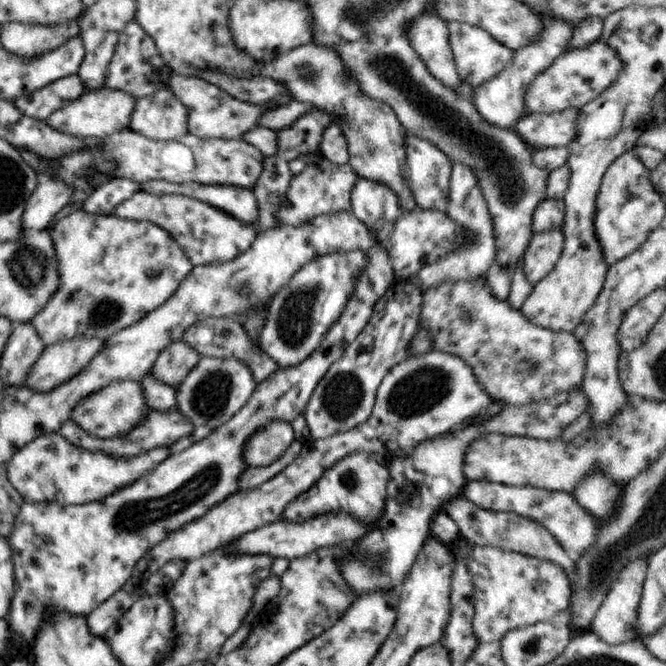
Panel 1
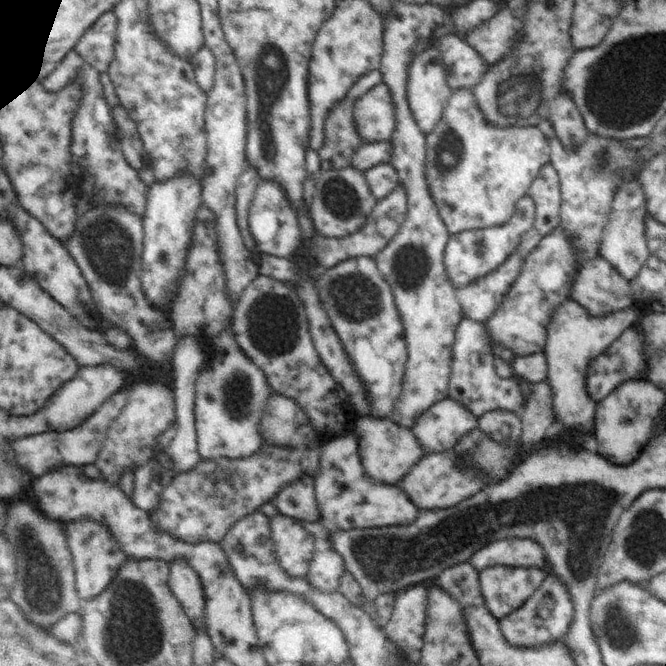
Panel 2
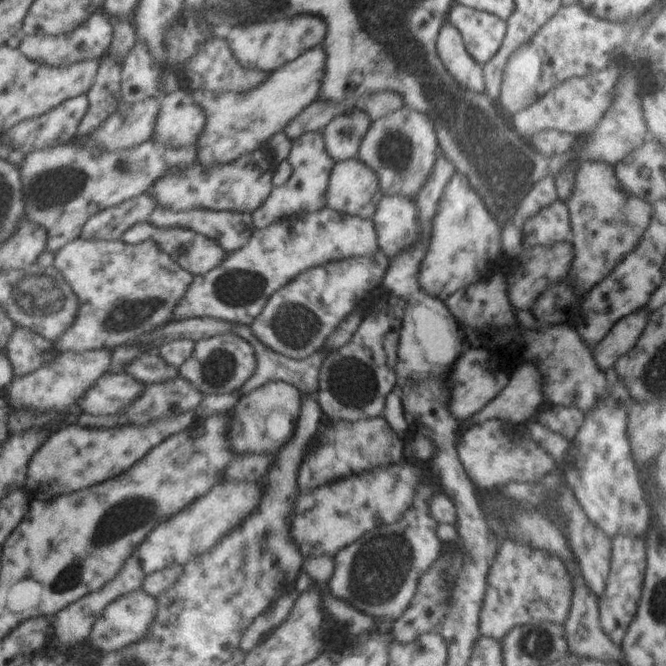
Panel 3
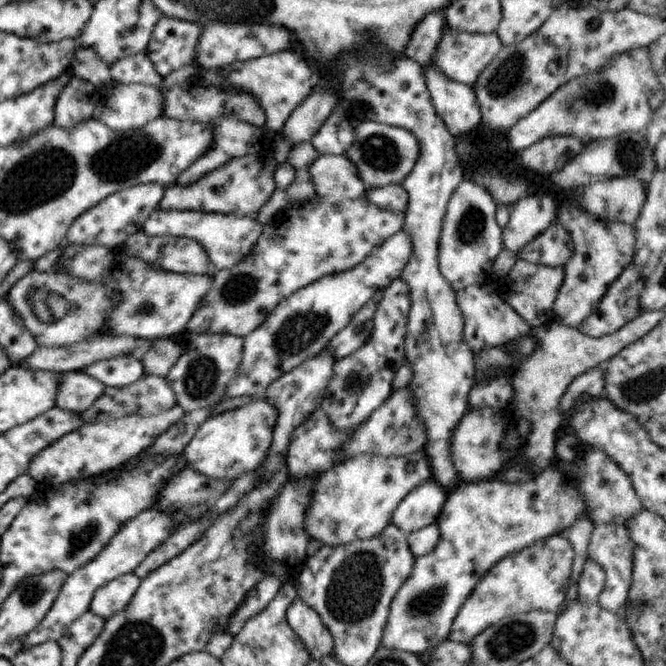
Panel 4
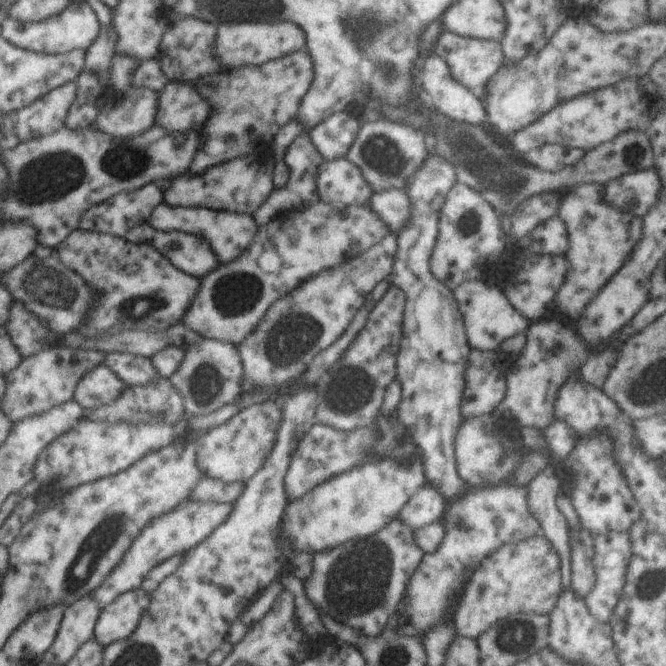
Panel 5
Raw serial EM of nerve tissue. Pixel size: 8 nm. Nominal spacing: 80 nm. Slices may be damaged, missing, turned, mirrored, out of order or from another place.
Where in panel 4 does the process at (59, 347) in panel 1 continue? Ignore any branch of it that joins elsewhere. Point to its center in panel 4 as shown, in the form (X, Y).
(21, 396)

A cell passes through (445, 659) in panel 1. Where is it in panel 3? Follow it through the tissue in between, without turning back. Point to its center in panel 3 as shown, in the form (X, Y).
(418, 665)

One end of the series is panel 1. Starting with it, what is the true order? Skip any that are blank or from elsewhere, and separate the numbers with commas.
1, 2, 3, 5, 4

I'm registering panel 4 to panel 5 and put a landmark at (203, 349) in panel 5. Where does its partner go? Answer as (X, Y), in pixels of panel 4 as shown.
(202, 348)

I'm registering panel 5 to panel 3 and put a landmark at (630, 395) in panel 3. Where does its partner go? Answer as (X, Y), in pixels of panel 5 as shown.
(627, 407)

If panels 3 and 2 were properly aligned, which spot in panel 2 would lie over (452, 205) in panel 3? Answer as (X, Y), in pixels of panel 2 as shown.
(389, 500)

